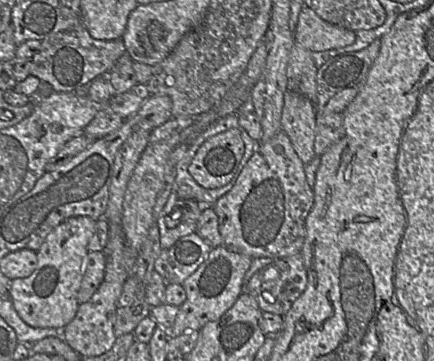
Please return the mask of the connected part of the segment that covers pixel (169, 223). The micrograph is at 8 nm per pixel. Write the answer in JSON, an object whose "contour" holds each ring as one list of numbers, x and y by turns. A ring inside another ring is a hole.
{"contour":[[202,134,199,135,189,146,189,149,185,153,184,157,180,160,177,166,177,176,174,180,169,198,163,210,157,217,161,250,169,250,169,248,171,248,180,238,195,233,197,231,197,221,199,220,202,212,208,208,213,208,216,201,233,187,240,175,235,172,230,182,221,188,206,189,197,184,190,175,188,167,196,152,202,146,203,143,201,142,203,140,205,140,205,138,202,137]]}

